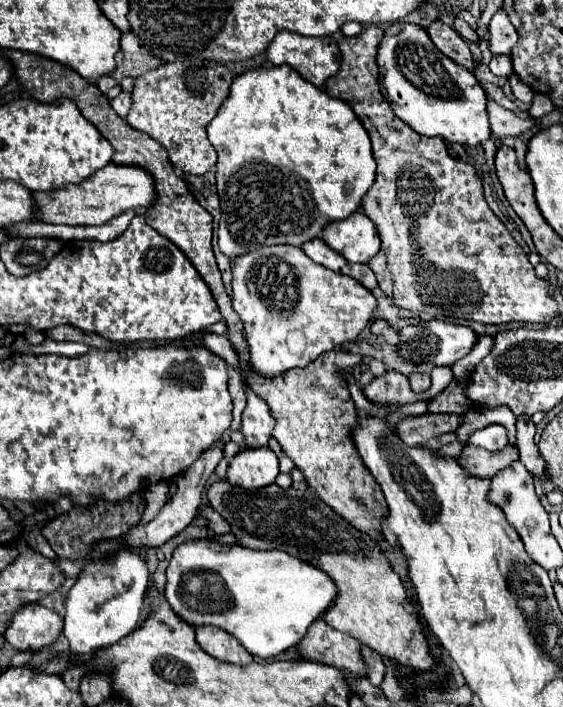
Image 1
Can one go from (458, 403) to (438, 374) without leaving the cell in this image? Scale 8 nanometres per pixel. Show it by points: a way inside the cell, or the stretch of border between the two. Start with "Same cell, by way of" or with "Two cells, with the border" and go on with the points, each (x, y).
Two cells, with the border (430, 400), (432, 398), (435, 398), (438, 394), (440, 394), (440, 392), (443, 392), (454, 380)

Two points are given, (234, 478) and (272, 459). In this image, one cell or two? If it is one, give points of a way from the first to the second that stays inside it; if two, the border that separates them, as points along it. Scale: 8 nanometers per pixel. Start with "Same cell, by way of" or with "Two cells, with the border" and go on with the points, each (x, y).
Same cell, by way of (248, 456)

